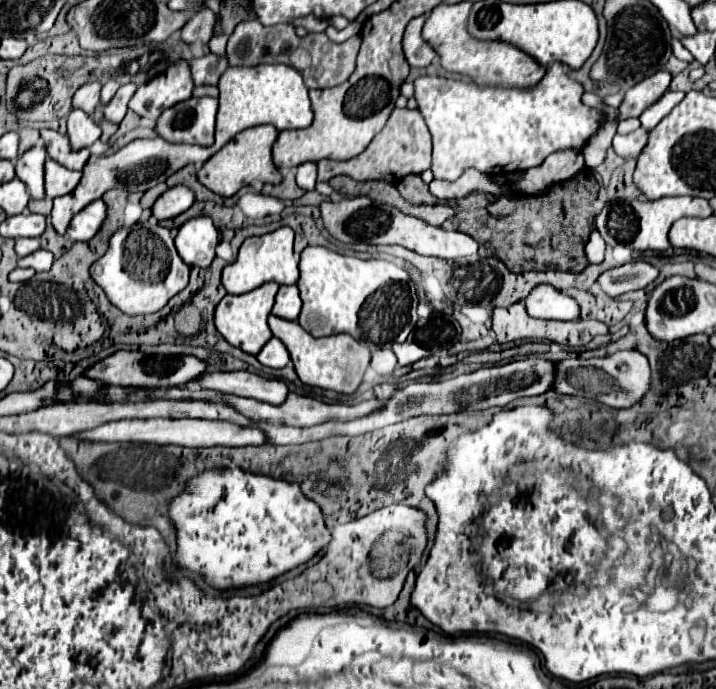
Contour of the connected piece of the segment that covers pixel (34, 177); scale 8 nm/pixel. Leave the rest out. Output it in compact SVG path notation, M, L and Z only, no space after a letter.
M38 139L34 147L16 159L16 177L28 187L32 199L44 197L44 161L46 149L42 139Z

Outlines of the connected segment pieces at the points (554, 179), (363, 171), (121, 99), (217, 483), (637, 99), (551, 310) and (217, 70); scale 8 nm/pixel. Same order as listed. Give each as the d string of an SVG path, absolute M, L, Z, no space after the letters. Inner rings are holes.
M556 151L540 167L524 171L522 181L514 183L514 189L524 193L546 193L552 185L578 175L584 167L586 163L580 151Z
M394 109L388 117L384 129L372 139L370 147L366 147L360 155L348 161L320 161L318 165L318 181L330 181L336 175L348 175L356 181L382 179L388 183L398 183L406 175L420 175L430 169L430 131L420 117L420 111L414 109Z
M128 83L128 85L122 85L116 95L112 97L112 101L108 105L104 105L104 119L106 121L112 121L112 123L120 123L128 111L128 101L132 97L132 93L136 91L136 85L134 83Z
M216 467L216 471L206 471L188 479L184 491L168 501L168 517L176 531L176 567L200 573L210 587L220 591L268 583L312 559L332 539L320 507L300 491L298 483L252 475L238 467Z
M660 69L652 77L642 79L636 83L632 89L628 89L624 96L624 101L620 105L618 119L628 119L628 117L640 117L646 107L656 103L668 91L668 85L672 81L672 75L666 69Z
M552 285L534 287L524 299L528 315L536 319L556 319L556 321L574 321L580 315L578 303L554 289Z
M208 53L200 59L194 59L190 67L192 67L192 79L196 85L216 85L220 75L228 69L228 61L226 57Z

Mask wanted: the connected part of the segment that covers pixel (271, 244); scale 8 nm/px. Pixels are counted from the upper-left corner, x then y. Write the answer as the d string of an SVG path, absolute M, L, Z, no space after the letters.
M280 227L260 237L248 237L242 243L236 261L226 265L222 271L224 289L232 295L242 295L268 281L274 281L278 285L294 285L298 281L298 261L294 259L292 243L294 243L294 231L290 227Z

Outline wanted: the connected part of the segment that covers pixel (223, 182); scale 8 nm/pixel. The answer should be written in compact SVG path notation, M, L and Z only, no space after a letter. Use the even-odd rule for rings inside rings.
M272 125L244 129L240 135L230 139L230 143L226 143L220 151L216 151L216 155L212 155L212 159L208 159L202 165L202 169L198 169L196 173L198 181L222 197L232 197L240 187L250 185L254 179L262 183L278 185L282 181L282 175L278 173L272 161L272 145L276 137L278 137L278 131Z

